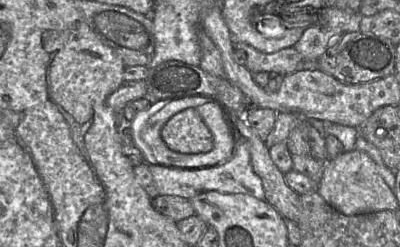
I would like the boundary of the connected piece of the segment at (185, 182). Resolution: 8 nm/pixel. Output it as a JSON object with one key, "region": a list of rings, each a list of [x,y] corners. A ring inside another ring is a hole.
{"region":[[[239,132],[236,133],[231,158],[229,160],[226,159],[221,164],[199,169],[186,169],[149,164],[149,169],[160,195],[175,195],[191,199],[202,192],[218,191],[221,193],[248,194],[260,200],[265,200],[262,180],[254,172],[251,164],[248,143]]]}

